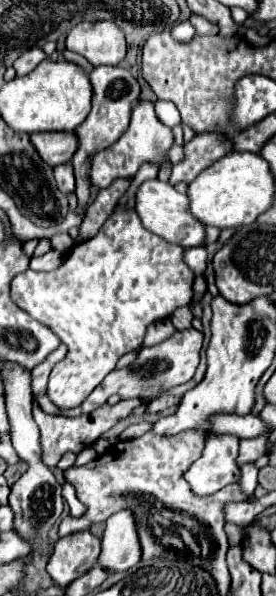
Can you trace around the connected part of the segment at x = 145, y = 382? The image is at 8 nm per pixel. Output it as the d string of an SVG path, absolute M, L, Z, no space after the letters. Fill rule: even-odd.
M184 329L184 331L174 331L172 337L168 337L166 341L158 343L158 345L152 345L152 347L142 347L138 353L136 353L136 359L128 365L128 367L122 367L122 369L114 369L112 373L106 375L106 379L90 393L90 397L74 407L74 409L60 409L56 407L48 395L46 395L46 385L48 385L48 375L52 371L52 367L66 355L66 345L62 343L56 351L52 351L44 365L40 365L40 369L36 369L36 373L32 373L32 395L36 399L36 403L40 405L40 409L44 409L46 413L50 415L66 415L66 417L76 417L76 415L82 415L82 413L90 413L98 407L102 407L110 395L120 395L122 399L132 399L132 397L138 397L138 399L154 399L158 395L162 395L162 391L168 391L176 385L182 385L186 381L190 381L194 377L194 371L200 363L200 347L202 347L202 333L198 333L196 329Z

